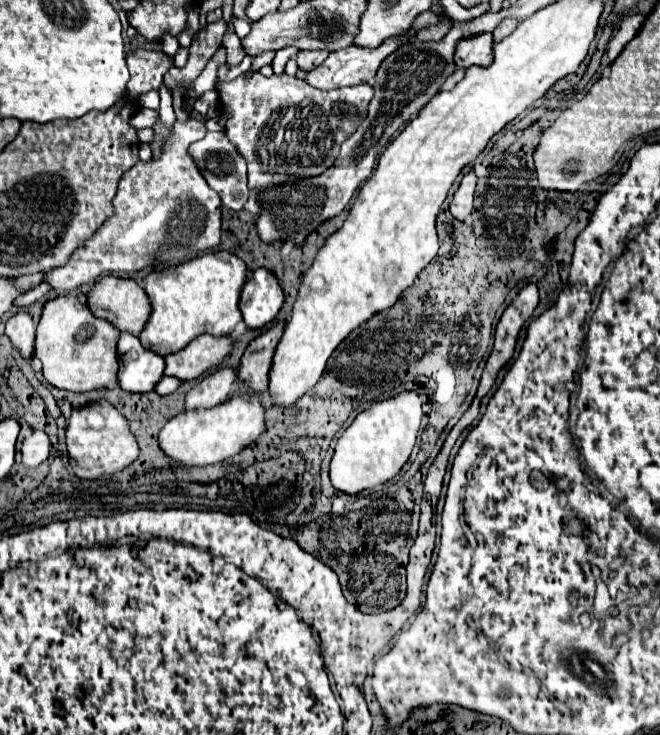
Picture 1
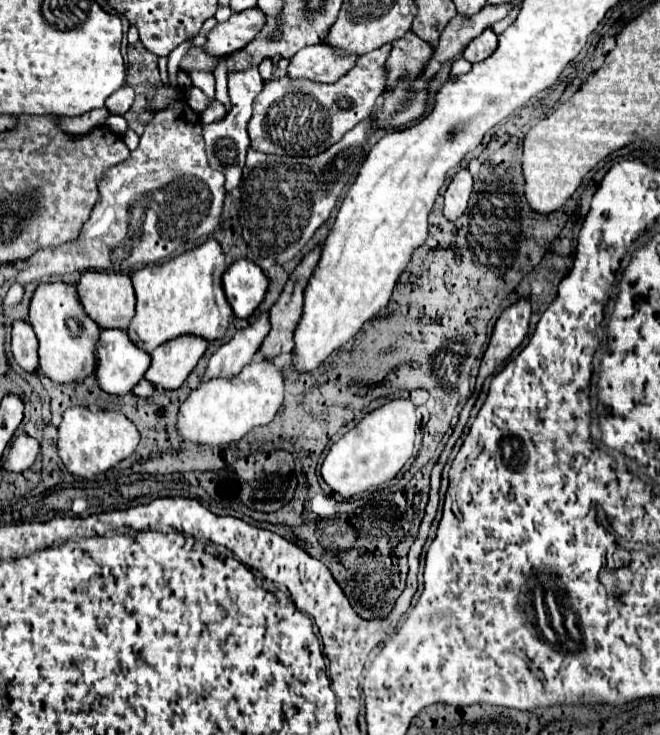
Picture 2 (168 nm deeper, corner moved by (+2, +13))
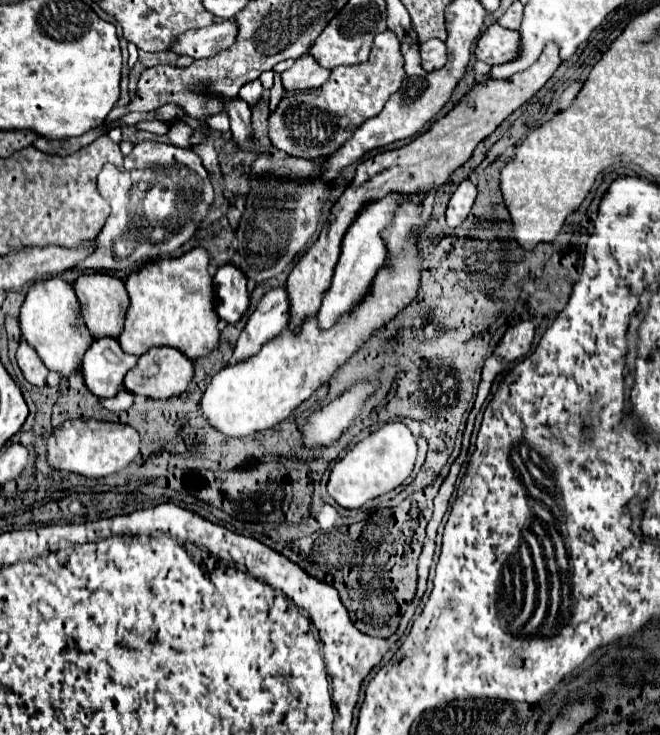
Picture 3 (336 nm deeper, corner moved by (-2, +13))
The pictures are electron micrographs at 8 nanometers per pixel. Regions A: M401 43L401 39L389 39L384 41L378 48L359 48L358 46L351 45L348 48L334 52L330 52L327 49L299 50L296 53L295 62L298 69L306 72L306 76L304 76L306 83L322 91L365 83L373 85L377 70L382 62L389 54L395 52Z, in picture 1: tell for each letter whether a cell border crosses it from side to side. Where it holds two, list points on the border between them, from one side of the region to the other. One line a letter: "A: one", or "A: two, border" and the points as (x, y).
A: two, border (330, 52), (315, 67), (306, 72)

